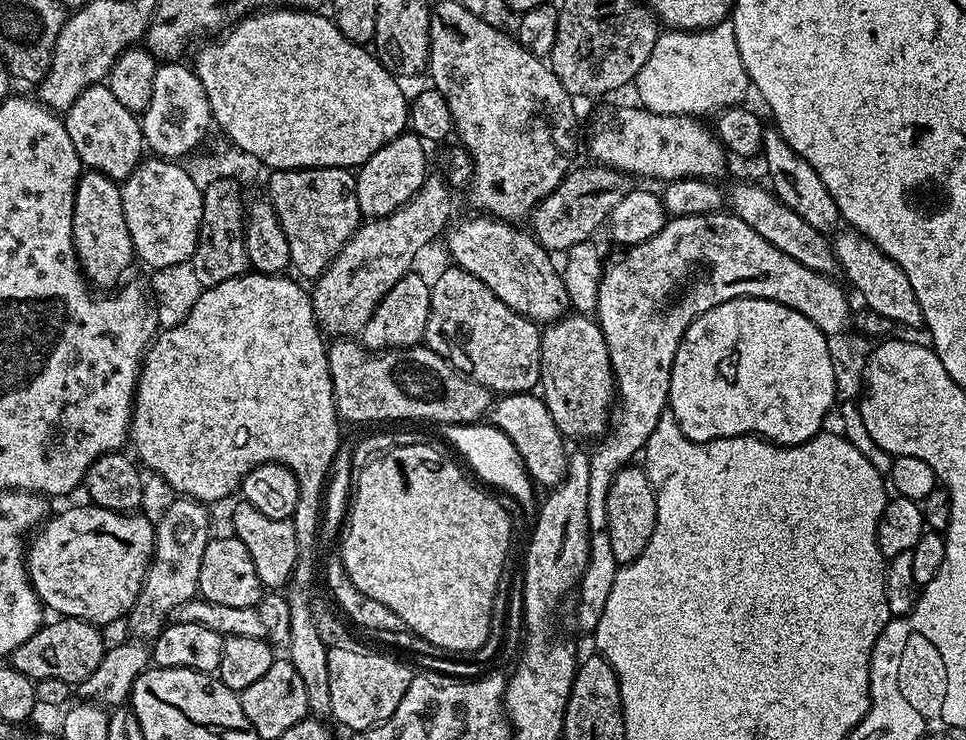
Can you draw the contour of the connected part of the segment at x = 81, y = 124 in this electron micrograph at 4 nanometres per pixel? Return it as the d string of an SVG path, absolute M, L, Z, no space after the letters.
M107 83L90 86L78 97L74 106L63 113L62 119L66 134L70 134L70 142L74 142L74 150L85 169L122 182L140 165L146 152L141 121L137 113L126 110L126 106L110 94Z

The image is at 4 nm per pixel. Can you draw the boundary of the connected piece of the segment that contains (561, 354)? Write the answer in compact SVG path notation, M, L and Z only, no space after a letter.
M564 314L541 331L538 388L546 410L550 410L550 418L554 418L554 426L558 426L561 436L600 438L607 433L614 411L616 382L612 379L604 335L592 316Z

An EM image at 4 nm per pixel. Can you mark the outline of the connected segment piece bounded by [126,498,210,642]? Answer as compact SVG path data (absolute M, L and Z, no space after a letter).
M176 498L176 501L155 521L156 545L152 551L152 561L148 564L148 573L144 585L136 599L136 605L126 617L126 625L133 637L151 642L169 623L172 611L182 606L182 602L197 599L200 583L198 574L202 570L202 554L210 539L208 532L209 509L198 500Z

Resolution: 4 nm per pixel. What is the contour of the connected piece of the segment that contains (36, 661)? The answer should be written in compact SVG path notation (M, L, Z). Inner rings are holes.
M56 618L56 621L45 623L22 646L18 646L10 657L14 670L26 674L31 680L42 678L62 678L62 682L79 686L83 680L94 674L98 662L102 662L106 651L106 643L100 637L101 629L87 620Z

